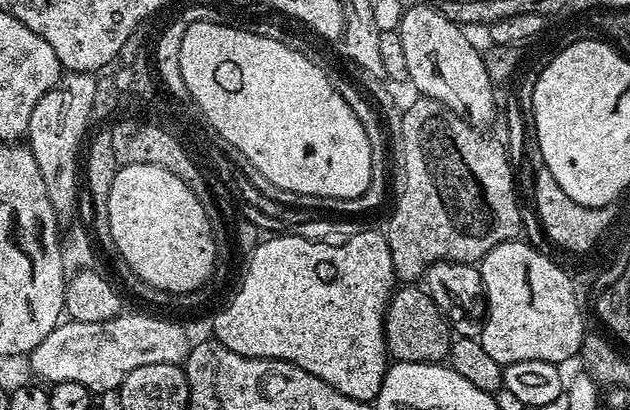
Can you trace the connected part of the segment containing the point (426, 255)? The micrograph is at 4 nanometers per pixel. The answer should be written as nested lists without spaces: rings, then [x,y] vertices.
[[[417,97],[417,100],[408,108],[402,110],[402,129],[399,136],[401,142],[401,168],[397,171],[397,180],[392,180],[391,187],[397,190],[397,200],[393,203],[393,216],[389,219],[389,231],[387,238],[389,248],[391,249],[391,265],[393,266],[394,276],[402,284],[413,285],[424,276],[425,272],[433,266],[434,263],[472,263],[480,264],[481,259],[495,249],[495,245],[508,243],[516,240],[523,231],[523,207],[517,204],[517,191],[513,188],[514,164],[509,162],[507,147],[504,142],[496,143],[493,139],[488,139],[485,133],[482,133],[472,123],[461,118],[450,107],[445,107],[439,101]]]

